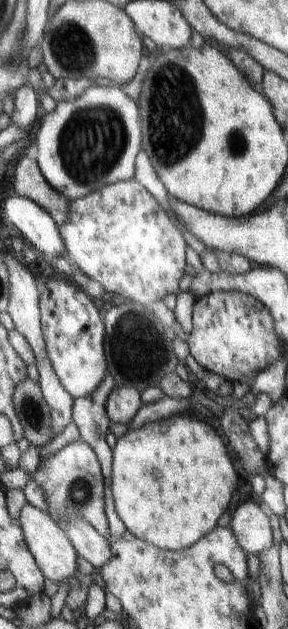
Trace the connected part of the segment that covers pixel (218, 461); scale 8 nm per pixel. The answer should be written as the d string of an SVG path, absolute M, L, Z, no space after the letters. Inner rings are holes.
M182 413L182 415L176 415L167 417L163 421L155 421L150 425L144 425L140 429L134 429L134 431L118 431L118 438L116 445L112 447L112 495L114 496L114 509L118 517L122 520L122 523L126 526L128 536L141 539L142 541L151 543L156 547L163 550L179 550L185 547L190 547L193 543L196 543L202 537L208 535L210 531L216 529L218 519L228 511L232 494L237 489L238 479L240 479L242 473L236 470L233 465L232 457L228 452L228 445L224 443L216 429L210 426L204 421L198 420L194 416L188 413Z

